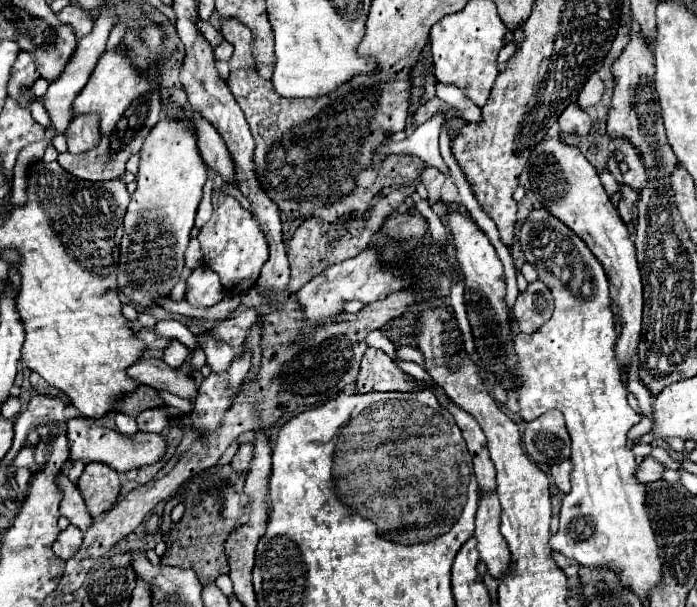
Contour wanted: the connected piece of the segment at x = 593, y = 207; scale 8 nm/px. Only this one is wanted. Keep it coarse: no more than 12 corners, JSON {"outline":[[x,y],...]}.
{"outline":[[558,134],[528,160],[540,206],[602,262],[630,370],[642,278],[596,168]]}

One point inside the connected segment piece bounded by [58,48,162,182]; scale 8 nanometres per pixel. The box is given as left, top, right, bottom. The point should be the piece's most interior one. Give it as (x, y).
(128, 105)

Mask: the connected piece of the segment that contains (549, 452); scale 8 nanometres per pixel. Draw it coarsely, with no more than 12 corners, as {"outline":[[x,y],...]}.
{"outline":[[562,412],[528,422],[524,448],[542,470],[570,458]]}

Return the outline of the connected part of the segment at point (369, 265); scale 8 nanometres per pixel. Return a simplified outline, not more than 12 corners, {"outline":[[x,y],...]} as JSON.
{"outline":[[376,250],[334,264],[296,292],[302,322],[338,320],[408,286]]}

